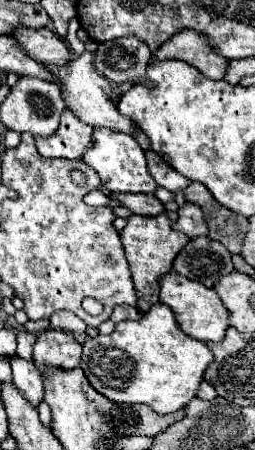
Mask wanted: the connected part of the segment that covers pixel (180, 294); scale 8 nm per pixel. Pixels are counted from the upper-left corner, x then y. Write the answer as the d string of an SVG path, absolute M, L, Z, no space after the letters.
M168 272L160 280L160 302L174 310L180 328L196 340L220 342L226 336L226 330L230 328L230 312L226 312L226 306L218 298L214 288L206 288L204 284L198 284L196 280L188 280L178 272Z

